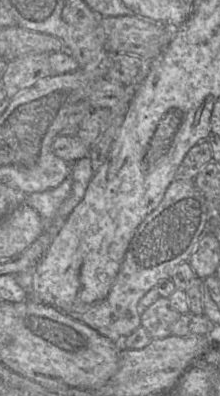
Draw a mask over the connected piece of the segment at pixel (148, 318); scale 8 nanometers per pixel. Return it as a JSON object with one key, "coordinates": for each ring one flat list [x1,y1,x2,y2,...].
{"coordinates":[[160,297,141,314,141,327,152,339,171,336,171,327,181,316,170,304,169,298]]}

